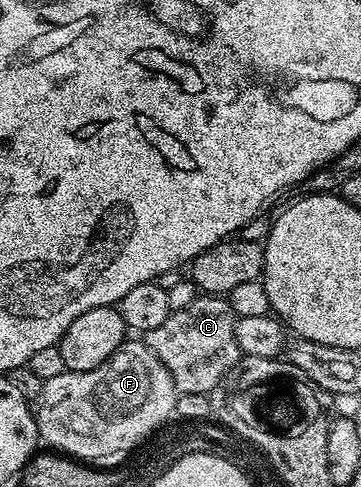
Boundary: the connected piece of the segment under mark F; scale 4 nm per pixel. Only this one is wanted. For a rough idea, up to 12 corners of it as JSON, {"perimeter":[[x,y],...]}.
{"perimeter":[[147,342],[42,383],[40,439],[121,466],[176,415]]}

